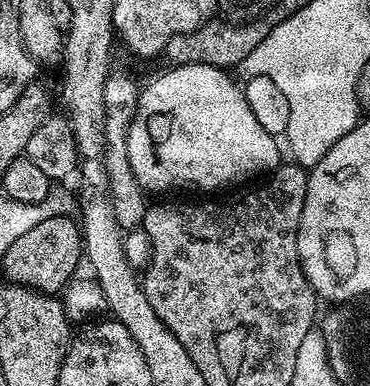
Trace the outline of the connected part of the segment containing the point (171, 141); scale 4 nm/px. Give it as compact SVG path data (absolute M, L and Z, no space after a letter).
M184 62L174 64L169 67L163 74L158 74L150 83L141 87L138 95L138 107L136 116L132 120L132 128L128 134L128 160L132 160L132 172L136 180L142 186L143 191L150 190L218 190L221 186L226 186L229 182L234 182L237 178L246 178L249 174L265 175L271 170L275 170L280 165L278 158L279 139L275 135L264 132L260 124L256 121L256 116L252 113L252 108L248 108L246 91L233 77L229 78L227 71L221 66L209 66L208 64L192 64Z

